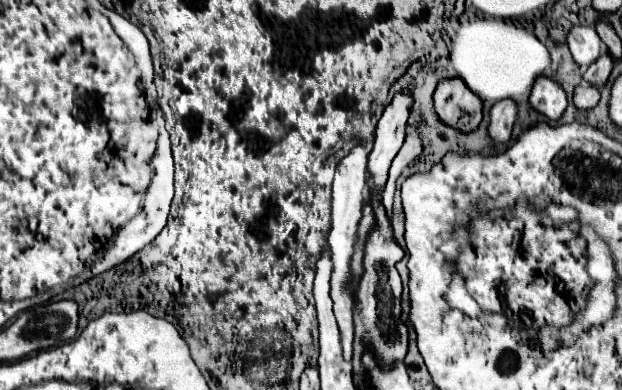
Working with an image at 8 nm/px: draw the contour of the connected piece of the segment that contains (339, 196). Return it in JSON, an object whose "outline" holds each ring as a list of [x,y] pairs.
{"outline":[[[364,145],[354,147],[336,167],[336,177],[332,183],[332,229],[328,235],[328,247],[332,251],[332,287],[330,287],[330,297],[334,303],[334,317],[338,321],[340,329],[340,339],[344,347],[344,359],[352,361],[352,341],[354,341],[354,323],[352,323],[352,289],[354,289],[354,277],[350,269],[354,245],[356,245],[356,233],[358,233],[358,223],[362,217],[362,207],[366,201],[366,159],[368,159],[368,149]]]}

